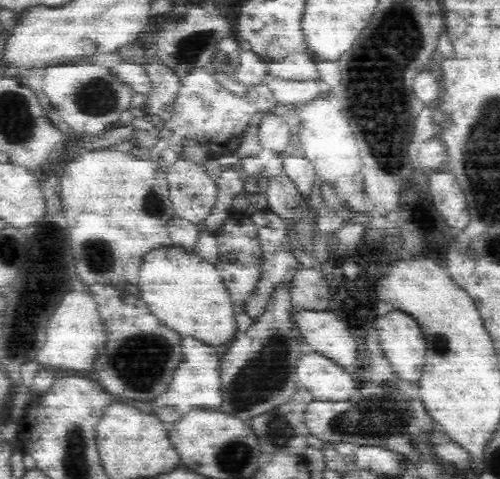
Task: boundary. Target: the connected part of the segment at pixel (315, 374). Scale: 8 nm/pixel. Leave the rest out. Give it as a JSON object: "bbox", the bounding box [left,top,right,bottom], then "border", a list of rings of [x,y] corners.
{"bbox":[297,350,357,400],"border":[[[307,350],[297,365],[300,388],[312,396],[312,400],[349,399],[357,385],[351,377],[351,369],[314,350]]]}

